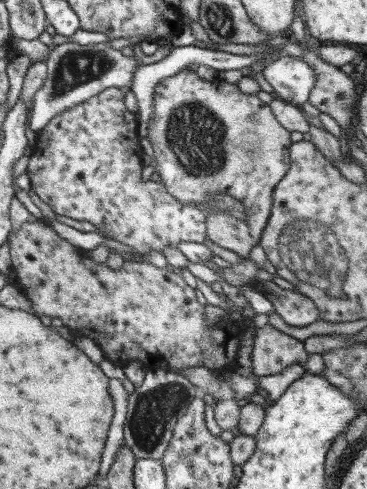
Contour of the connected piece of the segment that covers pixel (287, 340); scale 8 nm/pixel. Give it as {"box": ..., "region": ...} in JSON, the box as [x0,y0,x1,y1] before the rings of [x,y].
{"box":[251,324,309,376],"region":[[[270,324],[257,328],[254,349],[251,353],[253,373],[258,376],[279,374],[288,366],[305,366],[309,353],[304,342],[282,333]]]}

